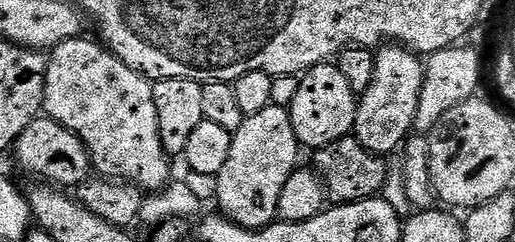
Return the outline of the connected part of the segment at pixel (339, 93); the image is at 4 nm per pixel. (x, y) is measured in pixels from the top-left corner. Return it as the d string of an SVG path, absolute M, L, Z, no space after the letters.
M337 64L316 65L314 69L308 69L297 83L293 102L288 102L287 108L291 127L295 127L298 142L306 150L322 149L324 145L330 145L352 134L359 97L351 91L351 83L347 83Z

